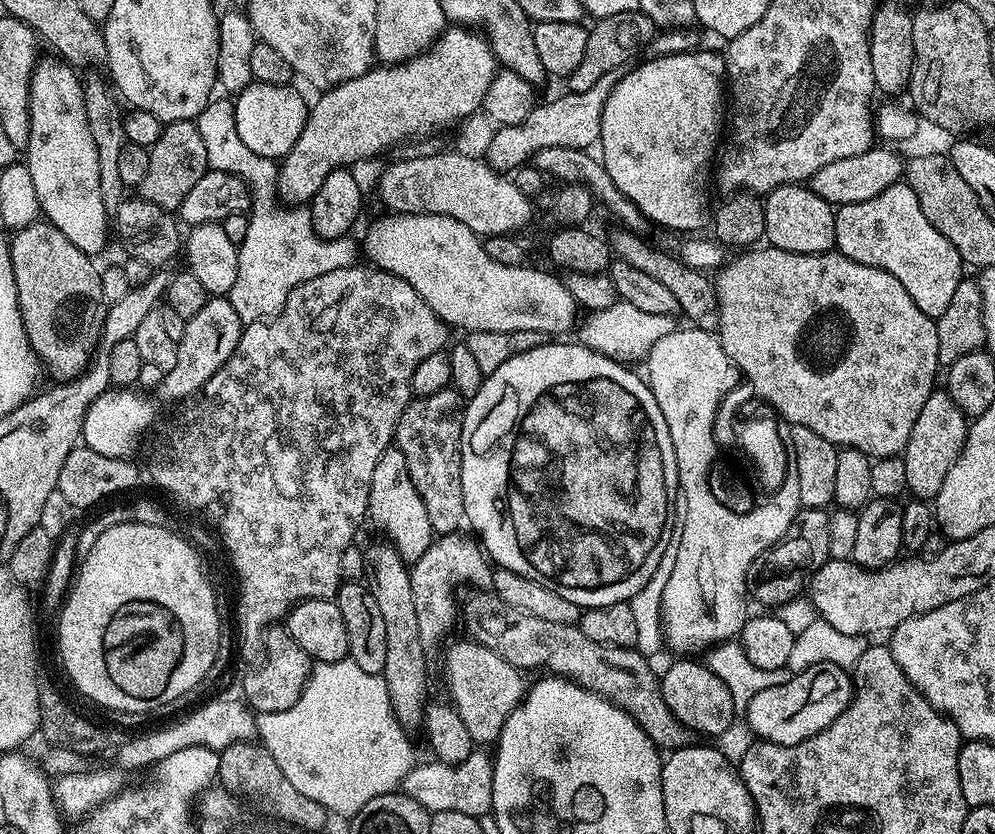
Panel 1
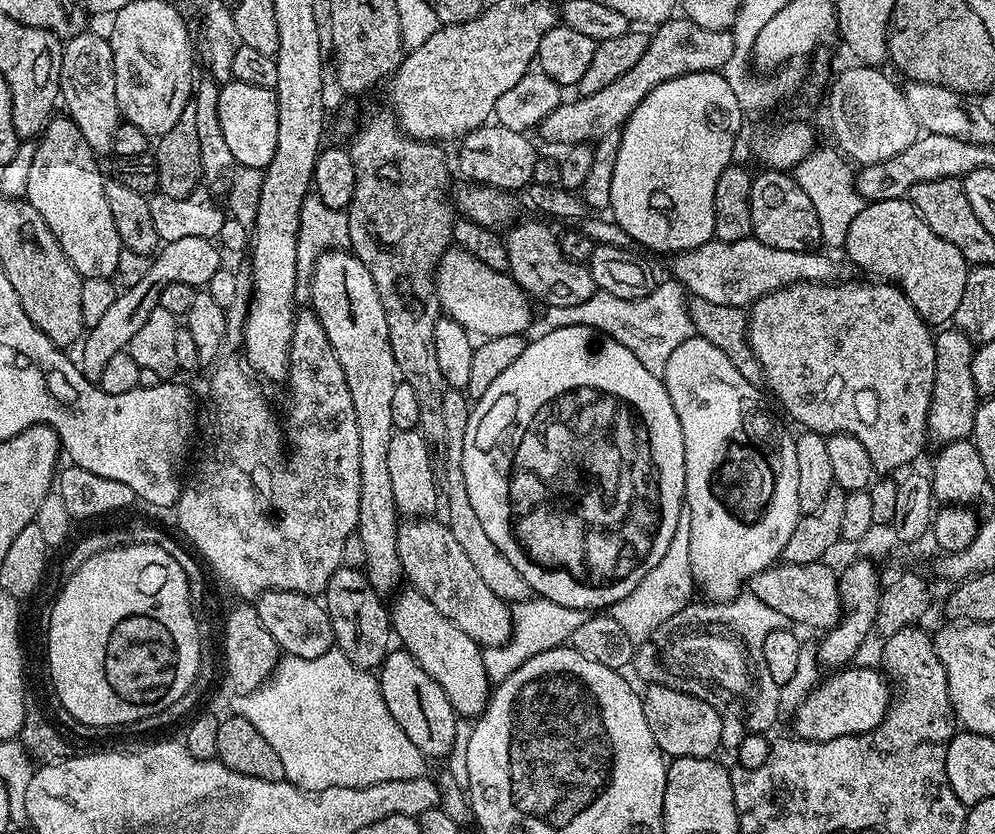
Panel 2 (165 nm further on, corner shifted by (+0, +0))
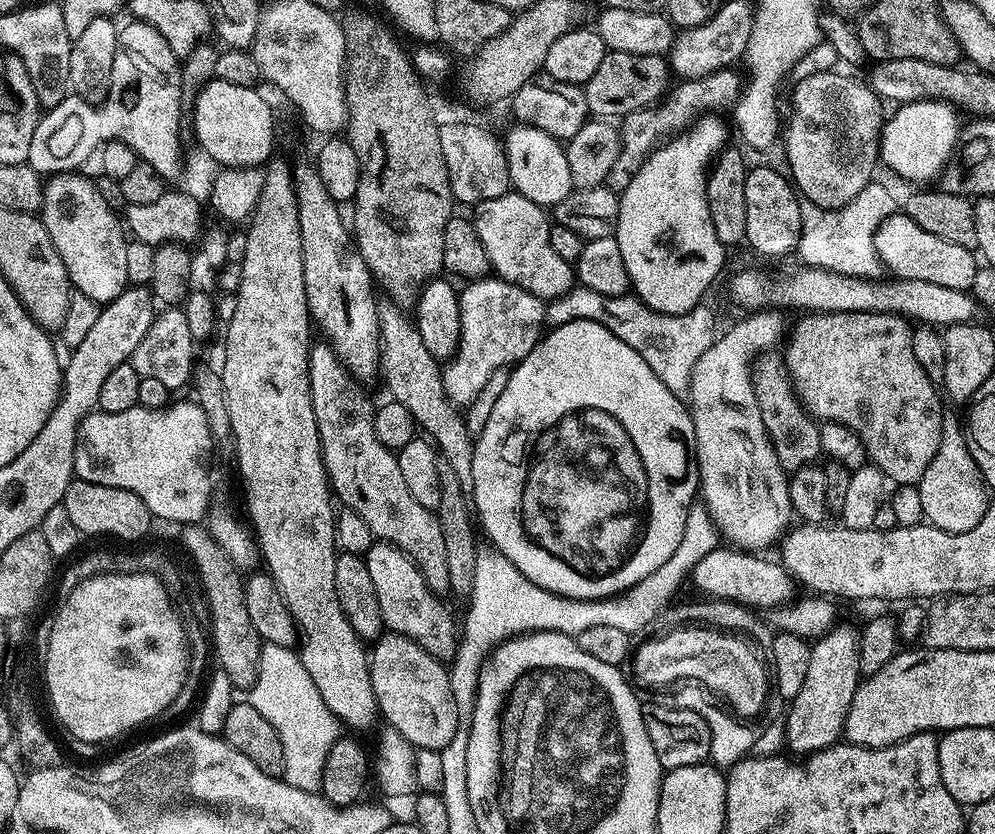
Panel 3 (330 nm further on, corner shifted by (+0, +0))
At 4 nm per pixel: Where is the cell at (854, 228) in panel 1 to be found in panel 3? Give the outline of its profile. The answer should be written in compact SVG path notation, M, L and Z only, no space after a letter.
M903 214L887 218L877 228L874 246L877 247L883 267L901 280L934 282L934 286L950 286L950 290L967 292L978 271L978 256L973 249L937 238L935 234L922 230L918 222L910 222L910 218Z

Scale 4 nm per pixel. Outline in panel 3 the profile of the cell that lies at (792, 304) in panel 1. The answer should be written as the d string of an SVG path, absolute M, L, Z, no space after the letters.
M817 312L807 315L806 318L797 326L796 332L792 336L792 341L790 341L790 336L787 341L787 344L789 343L788 353L783 353L782 356L783 363L788 369L788 375L791 376L792 384L796 388L796 392L799 393L800 400L805 408L816 417L817 421L833 420L850 426L850 430L854 430L858 434L858 438L862 438L862 442L868 451L869 461L875 464L877 468L882 469L884 475L888 477L893 485L917 485L920 483L920 479L925 474L931 459L938 453L939 439L942 436L942 412L945 405L940 402L940 400L942 401L942 396L938 391L937 385L932 384L922 366L914 358L914 351L911 345L913 329L910 327L909 321L901 315L891 312Z

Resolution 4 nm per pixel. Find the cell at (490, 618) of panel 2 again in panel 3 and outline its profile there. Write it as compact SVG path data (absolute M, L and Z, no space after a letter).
M327 342L313 343L308 355L308 377L314 418L318 422L320 449L324 455L324 469L335 499L339 503L341 500L340 504L345 509L358 513L377 541L392 544L395 548L401 548L403 552L407 552L412 561L420 567L420 572L426 578L429 588L443 589L448 582L448 571L440 517L433 509L422 506L422 502L417 502L414 494L410 494L406 486L406 478L402 478L402 470L398 467L396 453L382 446L382 442L378 442L378 434L374 434L376 408L368 397L367 390L360 385L363 383L348 371L348 367L336 356L335 349Z

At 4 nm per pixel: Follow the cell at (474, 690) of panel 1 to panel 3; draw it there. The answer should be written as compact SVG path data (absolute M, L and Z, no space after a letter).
M383 542L372 543L364 556L366 570L374 578L374 589L381 610L381 622L389 632L397 632L422 646L435 660L451 661L458 645L458 624L452 621L448 608L437 593L428 587L420 567L407 552Z

